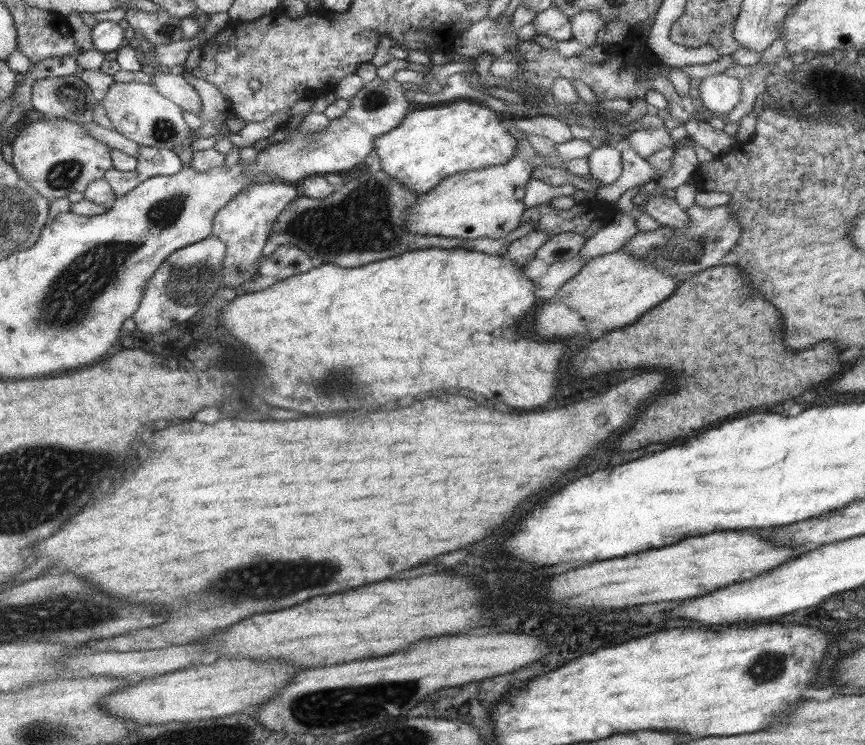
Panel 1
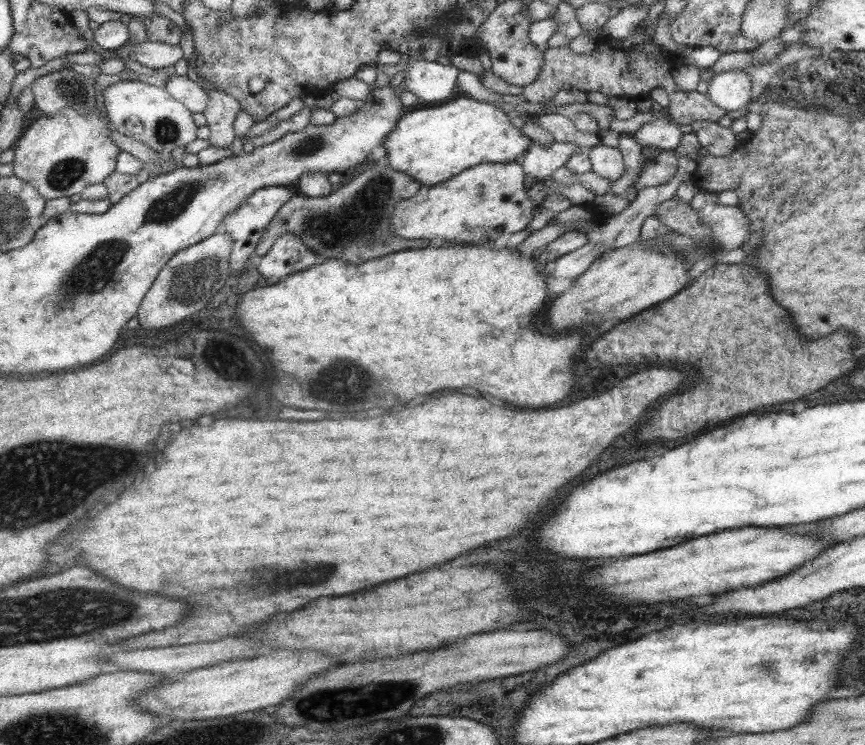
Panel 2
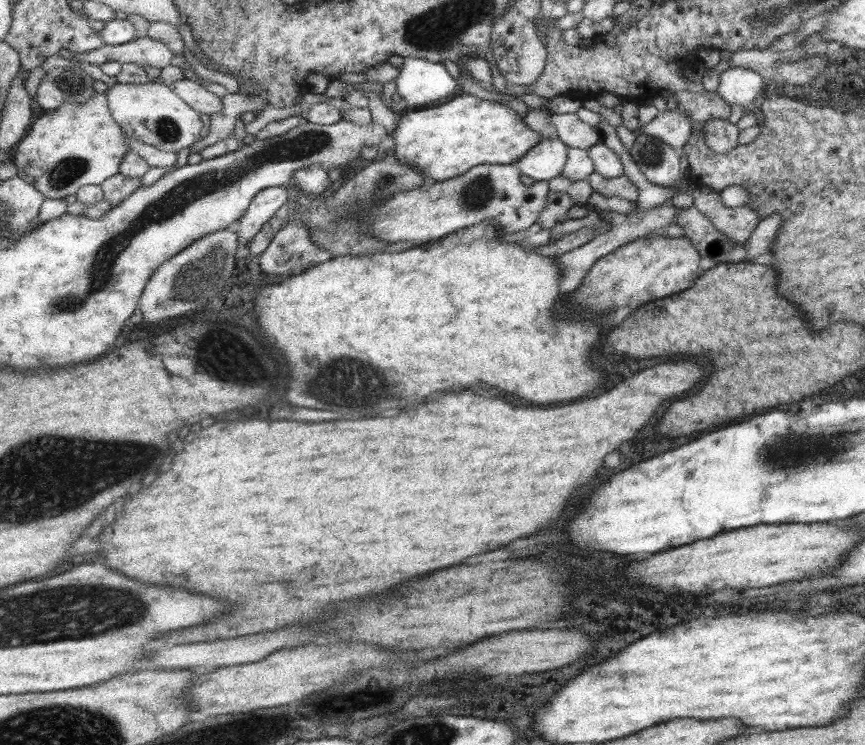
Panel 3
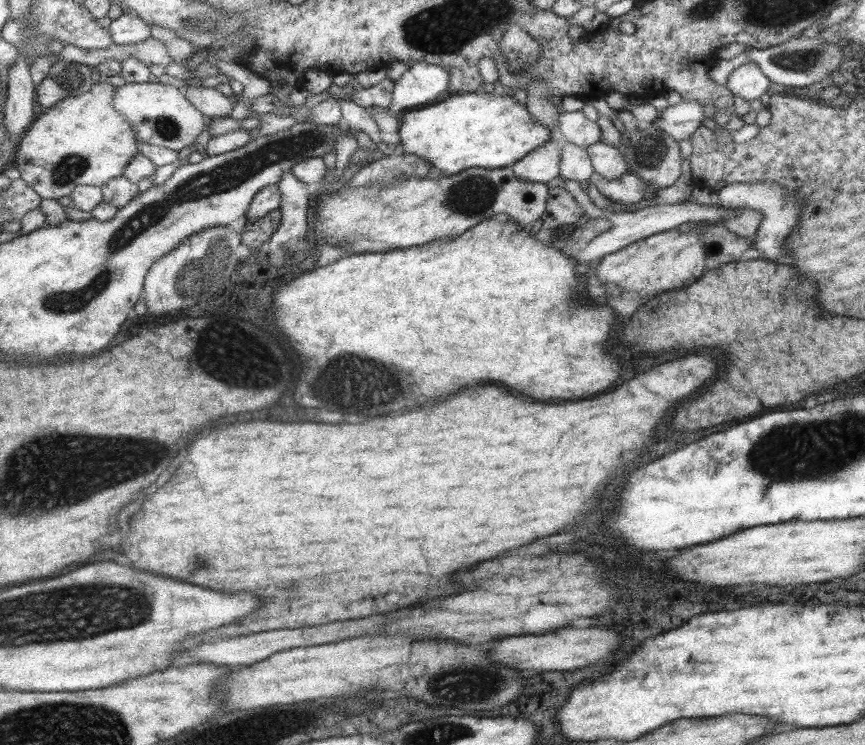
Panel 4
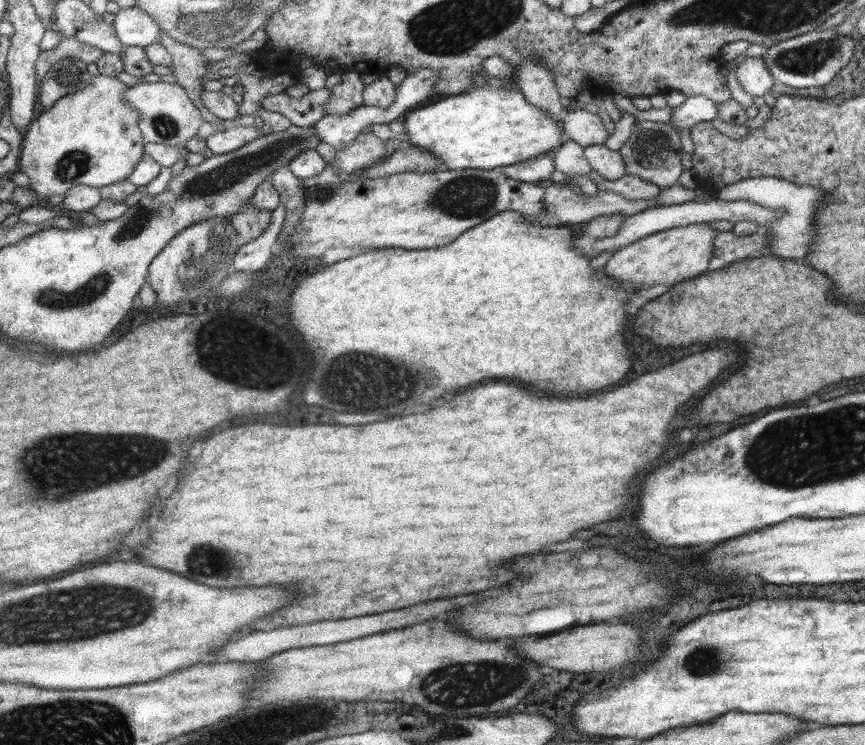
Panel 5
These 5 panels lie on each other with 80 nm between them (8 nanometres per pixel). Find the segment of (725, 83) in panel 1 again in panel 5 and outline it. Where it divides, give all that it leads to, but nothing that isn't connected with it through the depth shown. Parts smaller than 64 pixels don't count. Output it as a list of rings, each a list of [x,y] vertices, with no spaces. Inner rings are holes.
[[[744,58],[735,70],[735,80],[749,96],[763,96],[773,86],[773,77],[761,58]]]

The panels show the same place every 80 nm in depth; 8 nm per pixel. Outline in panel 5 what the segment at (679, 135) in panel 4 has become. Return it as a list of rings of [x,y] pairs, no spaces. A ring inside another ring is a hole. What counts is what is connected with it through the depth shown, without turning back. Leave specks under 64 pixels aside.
[[[688,96],[671,109],[668,124],[679,133],[683,128],[691,128],[699,122],[707,122],[716,117],[717,109],[714,103],[705,96]]]

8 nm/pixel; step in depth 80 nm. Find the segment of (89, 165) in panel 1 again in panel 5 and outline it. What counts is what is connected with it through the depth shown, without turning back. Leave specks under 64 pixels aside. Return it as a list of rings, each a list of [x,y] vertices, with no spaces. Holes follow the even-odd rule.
[[[99,74],[94,76],[94,80],[85,90],[64,96],[53,108],[46,109],[38,115],[37,120],[25,130],[21,153],[20,172],[25,173],[30,179],[31,189],[44,197],[55,194],[65,196],[72,188],[79,185],[103,188],[125,180],[132,174],[146,153],[146,142],[139,126],[140,112],[122,100],[128,88],[117,77]]]

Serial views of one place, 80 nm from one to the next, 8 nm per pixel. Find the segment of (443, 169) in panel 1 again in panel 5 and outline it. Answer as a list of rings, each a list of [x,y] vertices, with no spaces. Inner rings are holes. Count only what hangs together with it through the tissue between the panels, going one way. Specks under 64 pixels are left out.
[[[508,78],[488,82],[484,87],[471,85],[464,92],[410,111],[405,114],[403,126],[408,142],[430,152],[447,170],[491,170],[561,146],[557,123],[544,110],[529,104],[515,81]]]

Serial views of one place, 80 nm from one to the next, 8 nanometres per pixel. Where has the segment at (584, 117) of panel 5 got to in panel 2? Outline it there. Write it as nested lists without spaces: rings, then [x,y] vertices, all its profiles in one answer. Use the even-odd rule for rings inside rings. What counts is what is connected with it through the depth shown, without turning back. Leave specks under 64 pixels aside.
[[[542,112],[535,116],[536,125],[546,130],[553,137],[554,142],[573,143],[581,148],[590,148],[600,144],[596,134],[579,132],[571,121],[557,113]]]

